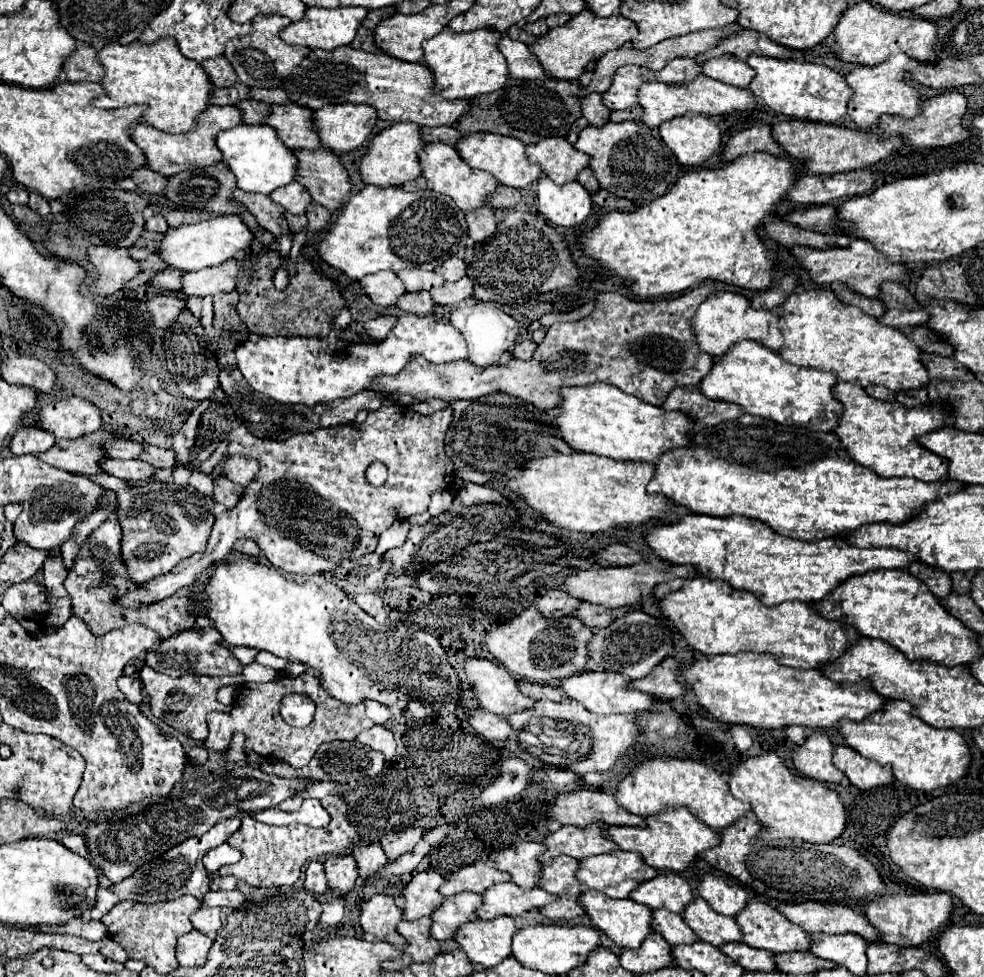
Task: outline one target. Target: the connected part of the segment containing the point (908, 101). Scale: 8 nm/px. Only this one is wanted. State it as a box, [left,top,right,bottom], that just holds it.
[845,54,921,130]

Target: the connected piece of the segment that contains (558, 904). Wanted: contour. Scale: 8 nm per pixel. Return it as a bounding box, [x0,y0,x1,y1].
[537,856,583,922]

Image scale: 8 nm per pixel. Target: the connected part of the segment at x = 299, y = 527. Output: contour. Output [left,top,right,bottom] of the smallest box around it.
[121,406,455,606]

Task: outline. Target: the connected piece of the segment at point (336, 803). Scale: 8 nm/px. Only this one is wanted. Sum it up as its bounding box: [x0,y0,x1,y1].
[219,796,359,888]

